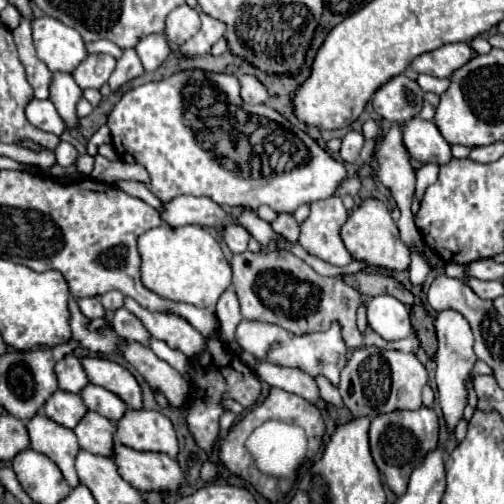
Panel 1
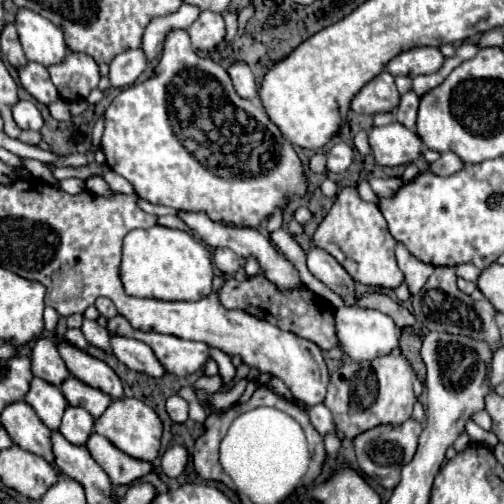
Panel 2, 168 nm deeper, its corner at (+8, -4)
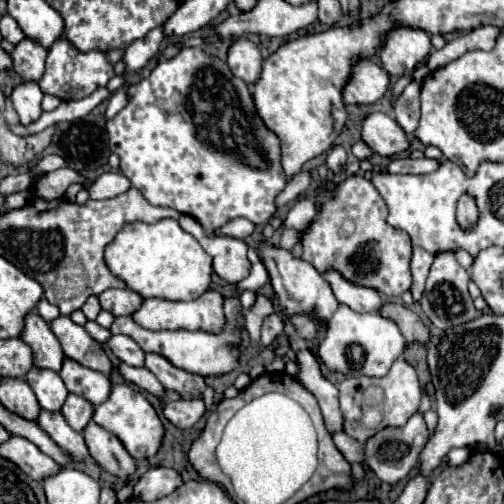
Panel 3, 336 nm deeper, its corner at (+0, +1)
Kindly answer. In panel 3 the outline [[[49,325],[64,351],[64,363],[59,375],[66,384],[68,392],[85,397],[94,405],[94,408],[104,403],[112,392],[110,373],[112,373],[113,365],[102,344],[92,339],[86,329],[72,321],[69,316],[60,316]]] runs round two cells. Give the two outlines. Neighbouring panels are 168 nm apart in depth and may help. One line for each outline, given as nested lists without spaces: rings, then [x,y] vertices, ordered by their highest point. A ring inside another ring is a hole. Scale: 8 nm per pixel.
[[[60,316],[49,325],[58,338],[65,358],[110,378],[112,360],[106,355],[102,344],[92,339],[83,326],[76,324],[69,316]]]
[[[64,358],[62,370],[59,371],[62,381],[66,384],[69,393],[85,397],[89,403],[100,405],[110,397],[112,383],[106,375],[83,367],[72,359]]]

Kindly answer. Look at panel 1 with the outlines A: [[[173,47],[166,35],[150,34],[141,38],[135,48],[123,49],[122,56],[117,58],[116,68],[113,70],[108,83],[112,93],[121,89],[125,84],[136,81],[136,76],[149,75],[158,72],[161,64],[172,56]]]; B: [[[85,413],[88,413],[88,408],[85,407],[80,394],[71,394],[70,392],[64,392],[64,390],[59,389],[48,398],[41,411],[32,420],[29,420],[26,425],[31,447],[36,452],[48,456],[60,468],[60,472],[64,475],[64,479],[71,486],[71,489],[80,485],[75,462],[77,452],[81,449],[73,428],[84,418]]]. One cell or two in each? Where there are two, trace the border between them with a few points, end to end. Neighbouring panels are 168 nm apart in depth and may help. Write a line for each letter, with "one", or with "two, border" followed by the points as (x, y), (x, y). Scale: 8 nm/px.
A: two, border (132, 49), (139, 57), (145, 73)
B: two, border (39, 412), (57, 423), (72, 429)

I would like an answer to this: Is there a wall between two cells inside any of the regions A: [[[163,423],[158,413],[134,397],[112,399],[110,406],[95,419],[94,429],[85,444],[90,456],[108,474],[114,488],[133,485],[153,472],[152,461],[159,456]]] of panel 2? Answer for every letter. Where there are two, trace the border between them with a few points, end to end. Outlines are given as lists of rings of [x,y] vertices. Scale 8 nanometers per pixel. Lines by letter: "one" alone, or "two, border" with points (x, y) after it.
A: two, border (92, 431), (104, 435), (125, 453), (151, 463)

